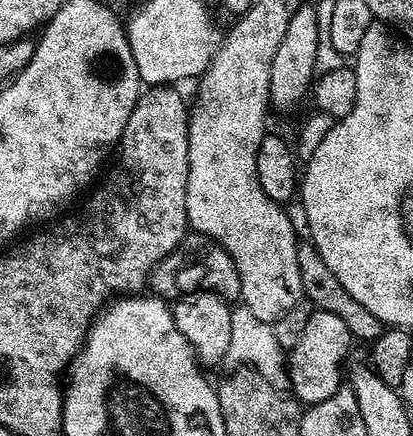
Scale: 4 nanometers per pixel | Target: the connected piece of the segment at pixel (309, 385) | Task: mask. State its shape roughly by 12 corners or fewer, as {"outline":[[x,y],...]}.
{"outline":[[313,310],[288,353],[289,388],[312,406],[343,384],[354,340],[343,320]]}

